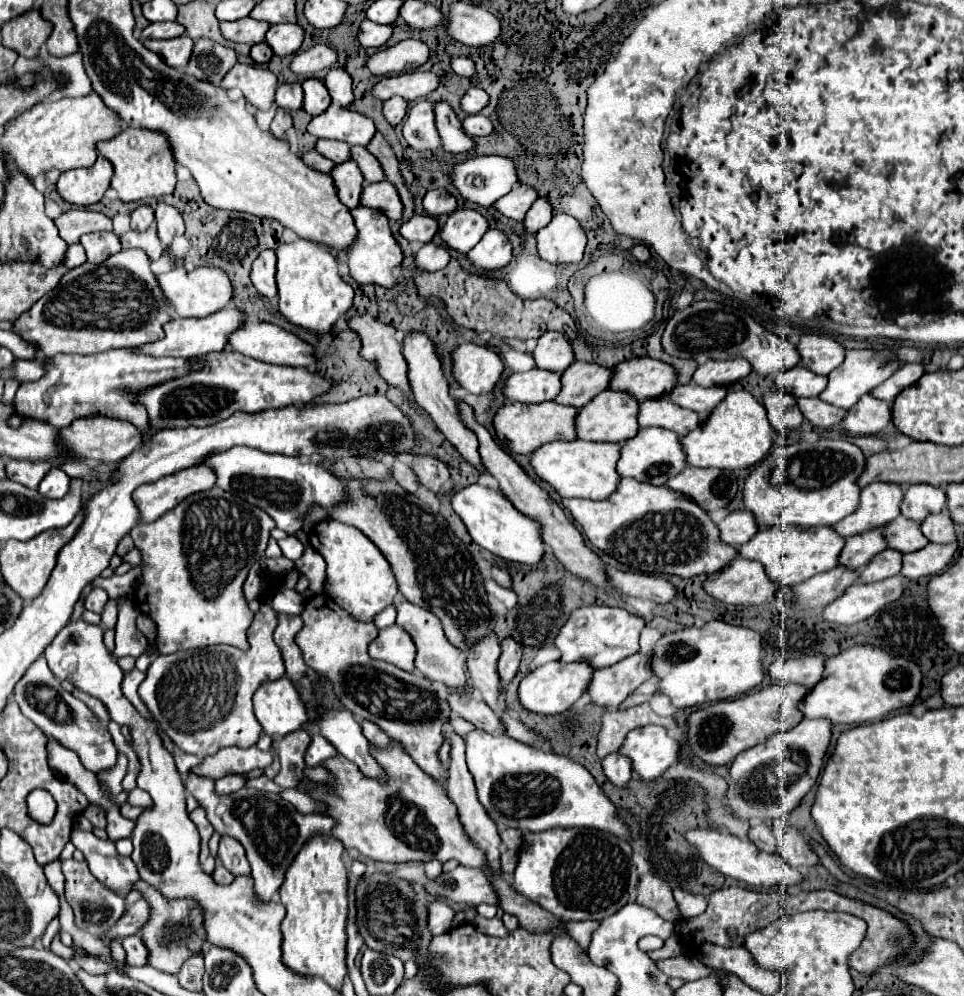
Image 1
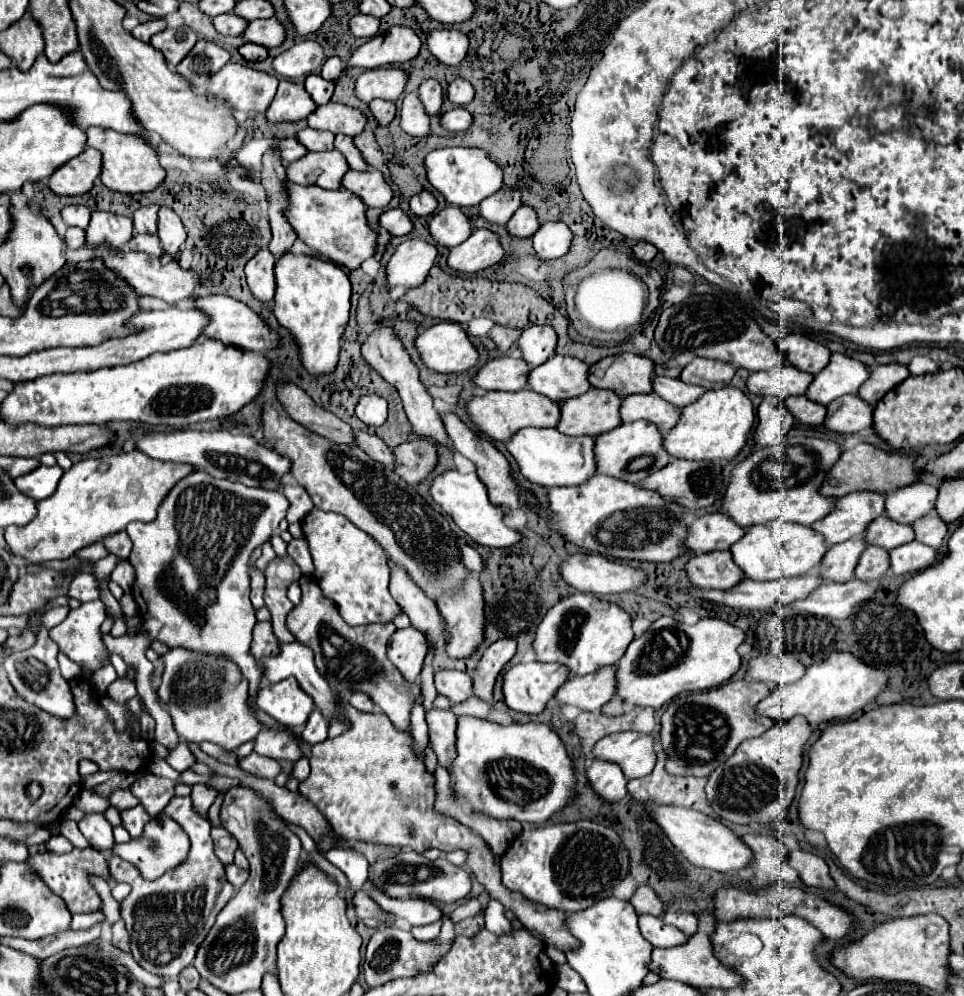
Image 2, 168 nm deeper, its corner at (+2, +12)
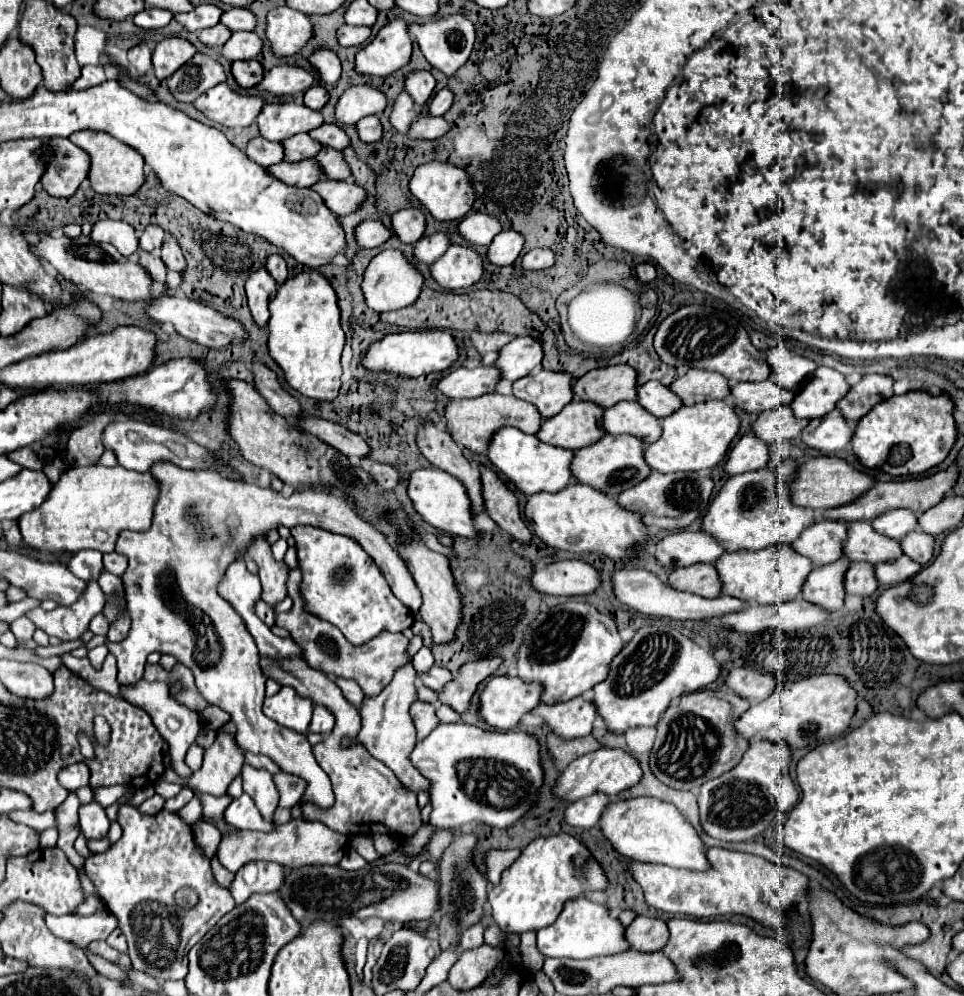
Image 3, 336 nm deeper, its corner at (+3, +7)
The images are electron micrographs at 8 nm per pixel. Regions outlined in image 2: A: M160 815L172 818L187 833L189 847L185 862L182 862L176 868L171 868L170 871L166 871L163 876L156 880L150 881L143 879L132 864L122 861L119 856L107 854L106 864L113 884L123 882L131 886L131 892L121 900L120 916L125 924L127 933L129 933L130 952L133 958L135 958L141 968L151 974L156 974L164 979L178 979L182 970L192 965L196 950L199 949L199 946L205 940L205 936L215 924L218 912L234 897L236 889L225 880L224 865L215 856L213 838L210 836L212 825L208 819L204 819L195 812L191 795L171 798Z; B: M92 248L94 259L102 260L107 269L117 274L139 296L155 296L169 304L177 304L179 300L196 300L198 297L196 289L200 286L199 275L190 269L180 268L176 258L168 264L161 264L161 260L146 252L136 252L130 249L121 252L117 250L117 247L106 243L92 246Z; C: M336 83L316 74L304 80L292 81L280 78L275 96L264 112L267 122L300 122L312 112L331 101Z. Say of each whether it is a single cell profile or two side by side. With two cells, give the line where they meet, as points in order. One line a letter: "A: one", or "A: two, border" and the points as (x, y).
A: one
B: one
C: two, border (302, 81), (304, 89), (317, 106)

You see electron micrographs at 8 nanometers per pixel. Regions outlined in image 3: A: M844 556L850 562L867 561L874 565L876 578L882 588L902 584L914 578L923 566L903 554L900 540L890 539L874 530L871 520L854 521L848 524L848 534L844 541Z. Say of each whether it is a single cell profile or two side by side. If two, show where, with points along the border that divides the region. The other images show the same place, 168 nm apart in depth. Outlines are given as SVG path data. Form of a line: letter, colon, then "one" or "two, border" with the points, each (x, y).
A: two, border (902, 554), (888, 560), (874, 565)

